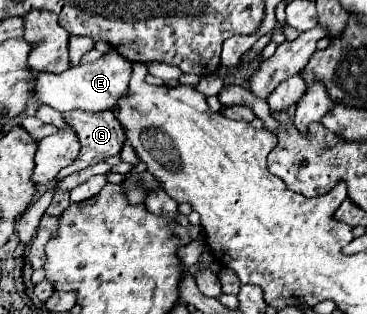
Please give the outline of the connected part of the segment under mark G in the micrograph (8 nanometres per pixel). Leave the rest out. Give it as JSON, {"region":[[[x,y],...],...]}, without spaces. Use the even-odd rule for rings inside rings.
{"region":[[[69,111],[63,115],[65,119],[65,125],[71,127],[81,143],[81,153],[77,157],[77,161],[73,161],[73,165],[65,167],[59,175],[57,175],[57,181],[71,175],[71,173],[77,173],[77,171],[83,171],[87,167],[93,167],[101,161],[107,161],[109,157],[113,155],[121,155],[121,149],[123,149],[123,143],[127,141],[125,137],[125,129],[123,125],[119,123],[115,111],[101,111],[101,113],[91,113],[91,111]]]}

